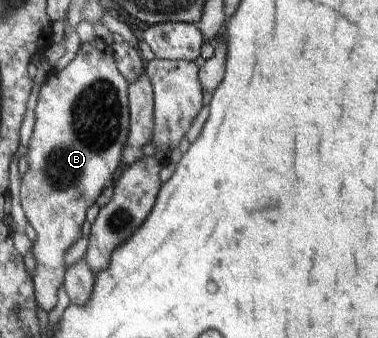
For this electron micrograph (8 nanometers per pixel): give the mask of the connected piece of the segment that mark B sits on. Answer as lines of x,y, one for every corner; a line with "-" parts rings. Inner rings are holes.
100,38
81,44
75,59
64,69
52,70
51,77
40,87
35,106
35,127
26,155
29,169
21,180
21,206
27,222
36,232
31,252
36,261
32,277
36,305
49,314
58,303
59,289
65,279
65,256
82,238
80,227
87,209
99,195
113,185
113,175
120,165
129,135
128,82
117,69
113,49

